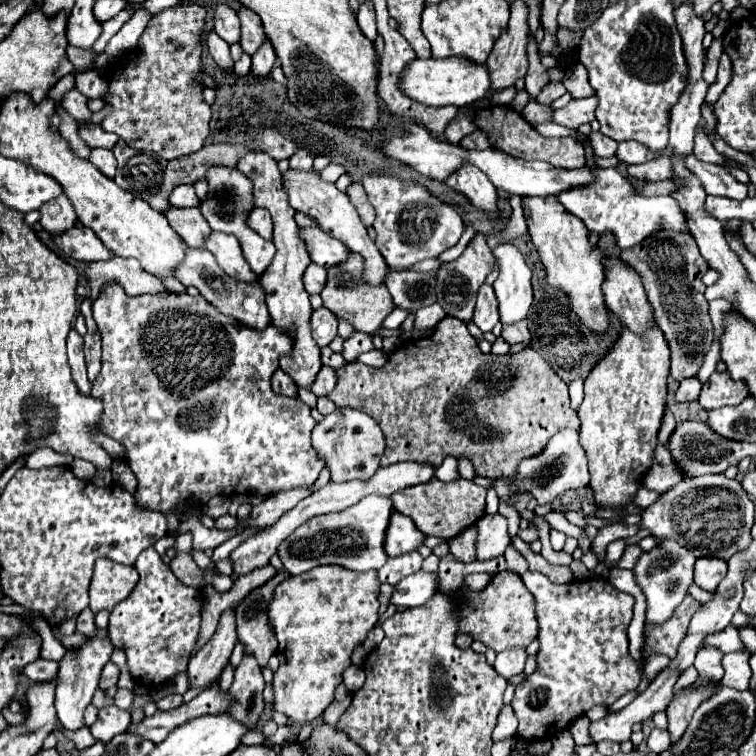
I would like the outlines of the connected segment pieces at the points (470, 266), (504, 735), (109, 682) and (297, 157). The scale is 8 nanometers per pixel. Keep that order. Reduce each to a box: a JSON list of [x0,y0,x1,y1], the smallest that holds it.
[[436,233,494,321],[492,705,516,743],[100,661,120,689],[290,149,312,171]]

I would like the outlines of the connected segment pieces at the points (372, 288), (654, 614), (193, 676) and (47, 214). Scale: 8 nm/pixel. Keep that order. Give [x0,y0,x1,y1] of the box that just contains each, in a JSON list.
[[320,253,394,333],[634,541,696,623],[186,607,236,689],[38,193,76,233]]

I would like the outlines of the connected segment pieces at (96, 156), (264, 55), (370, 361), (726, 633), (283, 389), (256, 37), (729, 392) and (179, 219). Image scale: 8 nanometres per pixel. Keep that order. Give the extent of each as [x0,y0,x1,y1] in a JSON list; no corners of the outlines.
[[90,149,116,177],[252,39,276,77],[358,349,388,367],[706,627,746,653],[272,369,298,397],[238,7,266,55],[698,371,748,411],[166,207,210,247]]

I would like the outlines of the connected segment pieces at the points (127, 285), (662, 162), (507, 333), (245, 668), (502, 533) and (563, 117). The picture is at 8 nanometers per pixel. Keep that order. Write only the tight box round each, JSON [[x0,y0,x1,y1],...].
[[84,257,166,299],[628,157,672,181],[502,319,530,345],[228,653,264,727],[476,513,510,561],[552,97,598,129]]

